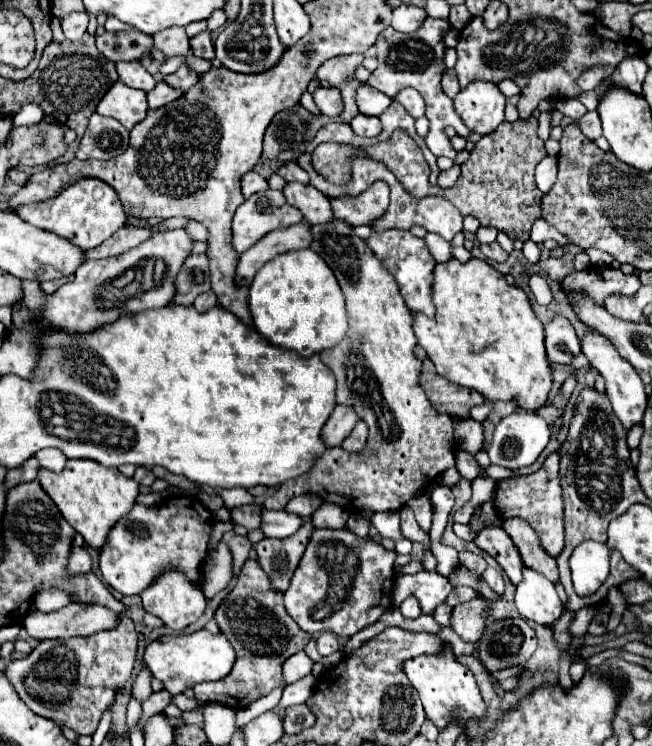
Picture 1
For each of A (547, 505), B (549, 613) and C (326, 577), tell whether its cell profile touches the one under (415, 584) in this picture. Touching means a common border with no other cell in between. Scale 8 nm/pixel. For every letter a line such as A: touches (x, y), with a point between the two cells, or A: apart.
A: apart
B: apart
C: touches (391, 593)

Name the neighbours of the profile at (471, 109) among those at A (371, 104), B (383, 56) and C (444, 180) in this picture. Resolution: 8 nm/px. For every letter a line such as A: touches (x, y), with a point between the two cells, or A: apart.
A: apart
B: touches (459, 117)
C: apart

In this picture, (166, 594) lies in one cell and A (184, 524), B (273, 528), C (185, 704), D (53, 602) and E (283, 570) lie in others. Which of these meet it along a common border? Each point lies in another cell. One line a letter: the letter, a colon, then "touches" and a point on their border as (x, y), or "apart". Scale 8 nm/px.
A: touches (178, 571)
B: apart
C: apart
D: apart
E: apart

